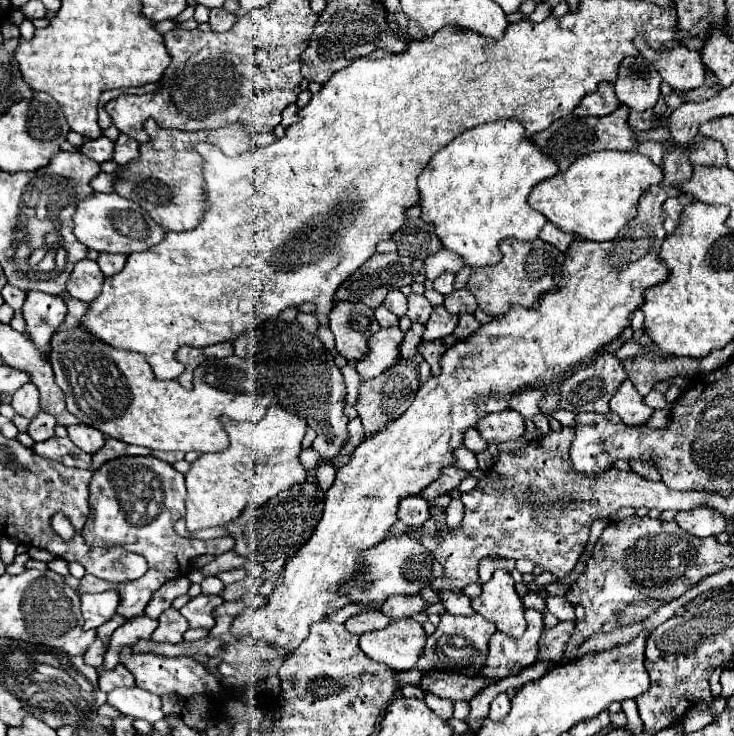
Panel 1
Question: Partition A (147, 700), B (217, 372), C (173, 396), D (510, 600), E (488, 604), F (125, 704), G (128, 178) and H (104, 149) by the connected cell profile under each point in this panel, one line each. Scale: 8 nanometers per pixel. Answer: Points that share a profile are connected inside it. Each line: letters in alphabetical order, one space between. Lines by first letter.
A F
B C
D E
G
H

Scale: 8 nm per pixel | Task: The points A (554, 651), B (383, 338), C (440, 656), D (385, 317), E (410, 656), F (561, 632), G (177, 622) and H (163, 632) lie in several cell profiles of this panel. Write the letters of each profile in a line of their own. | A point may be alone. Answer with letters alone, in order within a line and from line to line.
A F
B
C
D
E
G H

